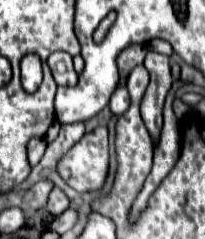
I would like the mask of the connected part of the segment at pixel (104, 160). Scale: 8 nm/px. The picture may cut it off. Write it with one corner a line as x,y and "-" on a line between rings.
96,127
86,133
56,165
60,177
76,191
100,189
108,171
108,131

